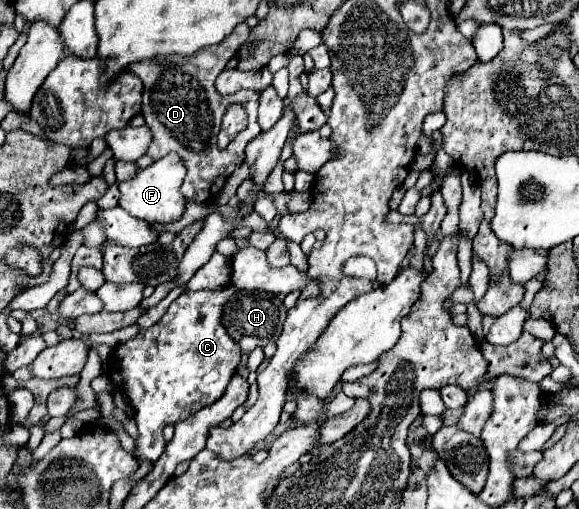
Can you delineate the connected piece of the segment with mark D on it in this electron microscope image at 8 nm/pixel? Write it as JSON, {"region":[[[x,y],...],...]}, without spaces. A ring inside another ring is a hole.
{"region":[[[240,23],[234,27],[232,35],[228,35],[222,43],[214,47],[202,49],[202,53],[194,53],[192,57],[182,57],[182,55],[158,55],[154,59],[138,61],[130,65],[130,71],[138,75],[144,83],[144,93],[142,93],[142,115],[146,119],[148,129],[152,131],[152,141],[148,145],[146,155],[152,159],[160,159],[162,155],[176,151],[184,163],[186,163],[186,177],[182,183],[182,195],[186,201],[210,201],[218,195],[218,191],[224,187],[226,179],[232,175],[236,167],[242,165],[244,161],[244,147],[246,143],[258,135],[262,129],[256,123],[256,109],[258,109],[258,93],[256,91],[238,91],[232,97],[230,95],[220,95],[214,87],[214,81],[218,73],[226,67],[230,55],[238,51],[248,41],[250,27],[246,23]],[[240,101],[246,107],[248,113],[248,127],[238,133],[226,149],[216,147],[216,135],[220,129],[222,115],[230,103]]]}

